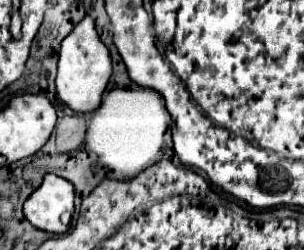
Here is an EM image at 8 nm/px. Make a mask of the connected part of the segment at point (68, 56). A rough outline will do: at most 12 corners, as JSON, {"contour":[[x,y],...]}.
{"contour":[[85,16],[61,42],[57,94],[93,112],[111,56]]}

